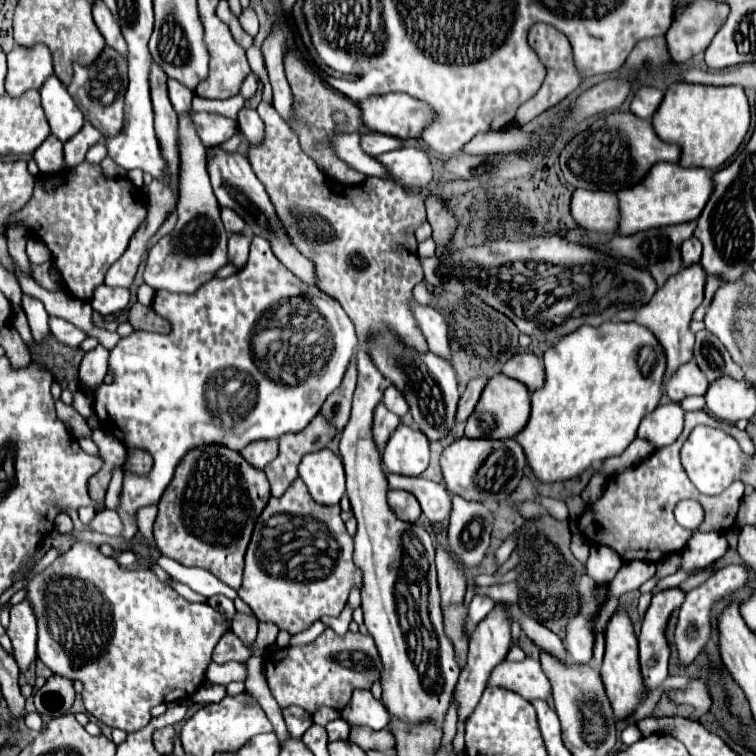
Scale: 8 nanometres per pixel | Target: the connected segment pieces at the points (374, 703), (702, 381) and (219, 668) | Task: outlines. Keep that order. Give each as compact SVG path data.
M357 689L349 705L341 711L341 717L349 725L367 725L371 729L383 729L389 723L389 713L381 701L377 701L371 691Z
M689 361L689 365L683 365L671 377L671 381L667 381L665 391L671 401L681 401L687 395L703 395L707 385L707 377L703 377L701 369L695 365L695 361Z
M231 661L225 665L211 663L207 669L209 671L205 675L207 675L207 681L211 681L211 683L227 685L231 681L245 681L247 679L247 667L243 663L237 663L237 661Z

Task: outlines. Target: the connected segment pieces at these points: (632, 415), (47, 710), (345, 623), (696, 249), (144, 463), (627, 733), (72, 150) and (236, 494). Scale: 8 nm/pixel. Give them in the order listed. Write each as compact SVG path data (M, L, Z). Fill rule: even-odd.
M601 323L599 327L583 325L577 331L565 335L555 347L545 351L547 383L531 395L531 417L527 425L515 435L515 441L525 451L527 463L541 483L557 483L579 477L593 463L603 463L609 457L617 457L637 437L641 419L651 413L661 399L661 381L665 373L665 355L659 341L649 329L637 323ZM649 347L649 367L643 373L639 369L639 351Z
M51 675L47 683L35 693L35 707L39 715L59 717L65 715L75 699L73 681L61 675Z
M349 605L341 611L341 615L337 615L337 617L323 617L321 621L329 627L329 629L333 629L337 635L345 635L347 633L347 629L349 629L349 623L351 623L351 613L353 613L353 609L349 609Z
M691 237L683 243L681 247L681 259L683 259L683 267L691 267L691 265L697 265L699 259L701 259L701 243Z
M127 449L127 459L123 463L125 469L129 469L135 475L147 475L153 467L153 457L145 449Z
M636 725L627 726L621 733L621 740L627 746L632 745L642 738L642 734Z
M85 123L85 127L69 141L65 141L65 165L67 167L75 167L85 159L85 153L99 143L103 135L99 133L99 129L95 129L91 123Z
M221 445L197 447L183 457L173 481L169 483L159 501L159 515L155 519L157 547L165 557L175 559L185 567L203 567L229 587L239 589L243 577L243 555L251 539L255 521L267 505L269 497L271 493L265 473L247 465L247 461L243 461L243 457L237 451L231 451Z

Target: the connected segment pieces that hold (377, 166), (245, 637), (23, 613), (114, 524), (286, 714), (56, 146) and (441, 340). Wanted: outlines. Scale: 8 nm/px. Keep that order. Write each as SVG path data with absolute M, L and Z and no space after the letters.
M335 133L331 137L331 149L351 169L355 169L355 171L359 171L359 173L363 173L367 177L369 175L383 177L383 173L385 173L383 165L375 157L369 157L359 147L359 133Z
M235 613L233 623L231 623L231 631L247 645L251 645L257 637L257 627L259 627L259 619L253 613Z
M21 601L11 607L11 625L7 627L7 635L13 643L15 661L21 671L29 667L29 663L37 657L35 641L37 641L37 625L35 615L31 611L29 601Z
M103 509L99 513L95 513L95 517L91 519L89 527L97 533L105 533L105 535L117 535L121 531L121 521L119 515L111 509Z
M295 705L283 709L283 719L287 723L287 729L289 729L291 737L301 737L313 725L311 713L307 713L305 709L299 709Z
M49 135L43 145L33 153L33 159L37 161L43 175L59 171L63 167L63 143L55 135Z
M411 301L411 313L421 329L421 333L425 335L429 349L433 353L439 353L441 357L449 359L449 343L447 343L447 323L445 319L433 309L433 307L425 307L417 301Z

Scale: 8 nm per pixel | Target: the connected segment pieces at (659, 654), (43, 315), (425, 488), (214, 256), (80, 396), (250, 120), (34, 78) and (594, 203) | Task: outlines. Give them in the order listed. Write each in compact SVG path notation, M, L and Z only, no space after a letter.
M671 587L665 591L659 591L653 595L651 605L643 617L643 629L639 635L639 665L641 665L641 677L643 677L643 685L645 685L645 697L661 687L661 683L667 679L667 659L669 659L669 649L667 649L667 641L665 641L665 623L669 619L669 615L679 609L685 601L685 591L679 587Z
M23 295L23 311L29 319L29 327L31 327L31 333L33 333L35 341L37 343L47 343L47 339L49 339L49 325L47 325L49 315L45 311L45 305L39 299Z
M387 473L389 489L405 489L417 497L423 513L429 521L443 521L451 513L451 495L443 485L433 483L423 477L403 477L397 473Z
M189 113L179 117L179 145L181 145L181 181L177 213L179 221L171 233L161 237L151 247L145 263L143 279L155 291L195 293L203 283L213 279L215 271L227 263L227 231L221 223L221 207L213 195L205 155Z
M77 389L77 391L73 393L73 407L75 407L83 417L89 417L89 415L93 413L91 401L87 399L87 395L85 395L81 389Z
M241 109L239 117L237 117L237 123L239 123L239 131L245 135L249 145L253 145L253 147L261 145L261 141L265 137L265 125L263 125L257 111Z
M41 43L33 47L17 45L11 53L7 53L7 67L5 91L11 97L19 97L29 89L41 89L43 81L53 75L51 53Z
M577 189L571 199L571 215L587 231L617 233L619 231L619 199L615 193L595 193Z

